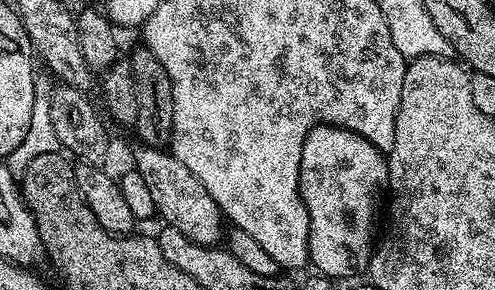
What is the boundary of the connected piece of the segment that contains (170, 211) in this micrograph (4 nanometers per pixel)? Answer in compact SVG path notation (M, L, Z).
M148 147L138 150L135 170L147 183L162 222L183 231L183 235L195 243L216 246L223 237L223 214L215 199L211 199L211 191L207 191L207 187L203 187L203 183L199 183L199 179L195 179L195 175L191 175L191 171L187 171L187 167L183 167L172 152Z

